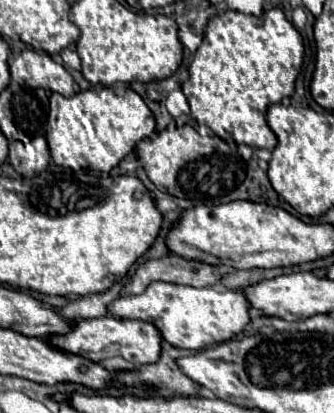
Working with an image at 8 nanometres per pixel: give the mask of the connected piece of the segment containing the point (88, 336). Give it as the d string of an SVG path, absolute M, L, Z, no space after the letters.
M103 316L95 320L77 320L75 328L69 334L53 336L51 344L65 352L91 358L95 362L121 356L133 366L145 366L145 364L155 364L159 360L163 338L159 338L159 330L155 330L151 322L119 322L119 318Z

